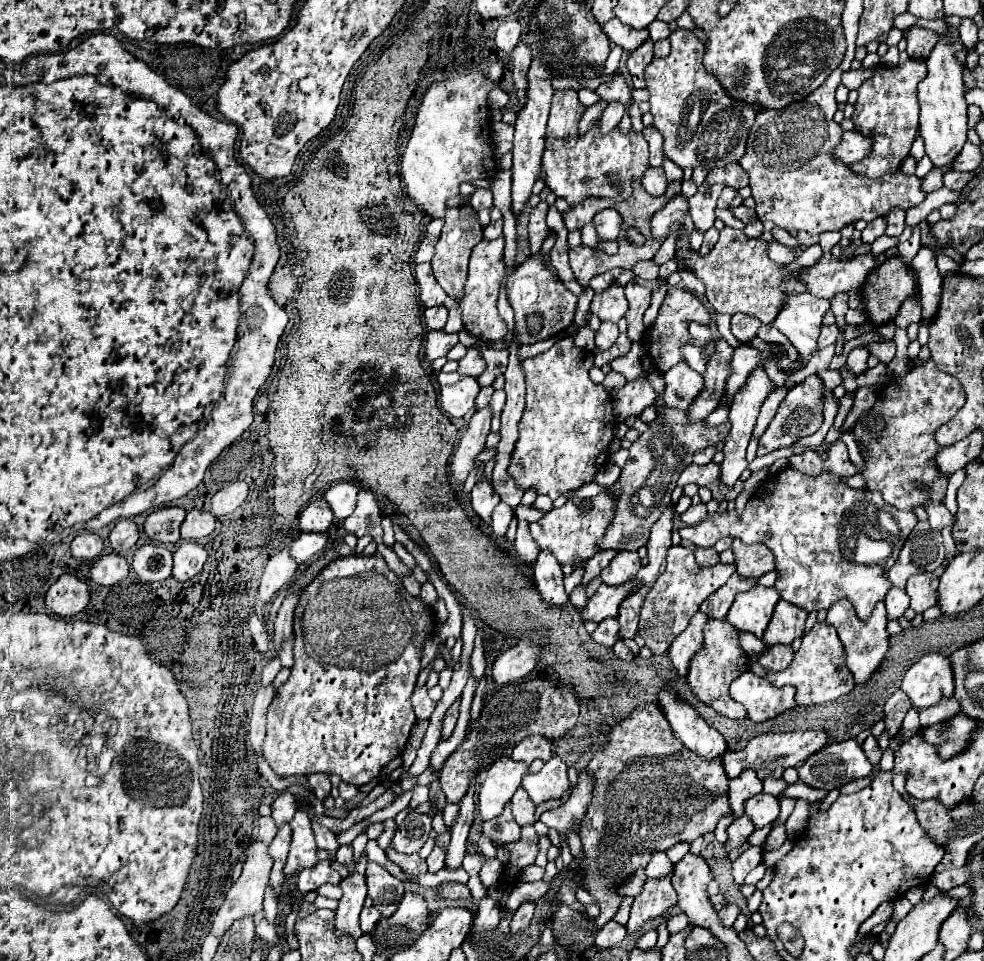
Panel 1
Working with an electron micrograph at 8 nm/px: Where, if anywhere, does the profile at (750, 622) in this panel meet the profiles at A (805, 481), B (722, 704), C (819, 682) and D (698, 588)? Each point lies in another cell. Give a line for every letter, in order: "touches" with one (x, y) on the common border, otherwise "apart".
A: touches (777, 592)
B: touches (730, 623)
C: apart
D: apart

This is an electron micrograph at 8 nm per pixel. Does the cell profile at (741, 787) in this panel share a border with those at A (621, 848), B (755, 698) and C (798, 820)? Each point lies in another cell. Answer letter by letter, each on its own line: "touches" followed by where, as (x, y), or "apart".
A: touches (728, 798)
B: apart
C: apart

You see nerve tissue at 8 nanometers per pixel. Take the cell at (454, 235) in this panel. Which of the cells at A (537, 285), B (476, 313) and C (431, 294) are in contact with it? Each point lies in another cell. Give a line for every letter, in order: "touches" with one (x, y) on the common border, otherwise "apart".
A: apart
B: touches (467, 269)
C: touches (440, 284)

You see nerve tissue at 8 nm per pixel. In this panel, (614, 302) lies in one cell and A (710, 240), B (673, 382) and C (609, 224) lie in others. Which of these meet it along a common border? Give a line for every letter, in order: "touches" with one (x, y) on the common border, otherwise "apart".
A: apart
B: apart
C: apart

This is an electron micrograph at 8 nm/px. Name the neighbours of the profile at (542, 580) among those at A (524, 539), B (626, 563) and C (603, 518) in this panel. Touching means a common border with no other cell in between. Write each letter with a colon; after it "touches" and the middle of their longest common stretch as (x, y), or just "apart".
A: touches (535, 559)
B: apart
C: touches (553, 555)

